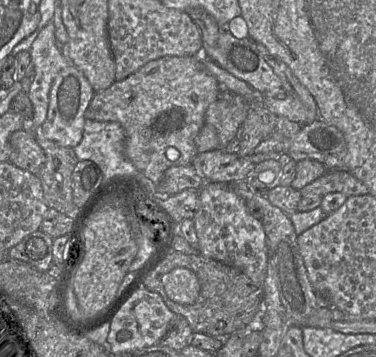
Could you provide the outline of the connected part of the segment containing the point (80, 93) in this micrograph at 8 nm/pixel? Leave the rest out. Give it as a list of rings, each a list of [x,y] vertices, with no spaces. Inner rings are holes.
[[[69,63],[52,82],[49,92],[49,104],[46,119],[40,127],[40,134],[48,140],[64,147],[74,148],[83,136],[85,124],[84,113],[89,106],[94,90],[83,74],[75,65]]]

